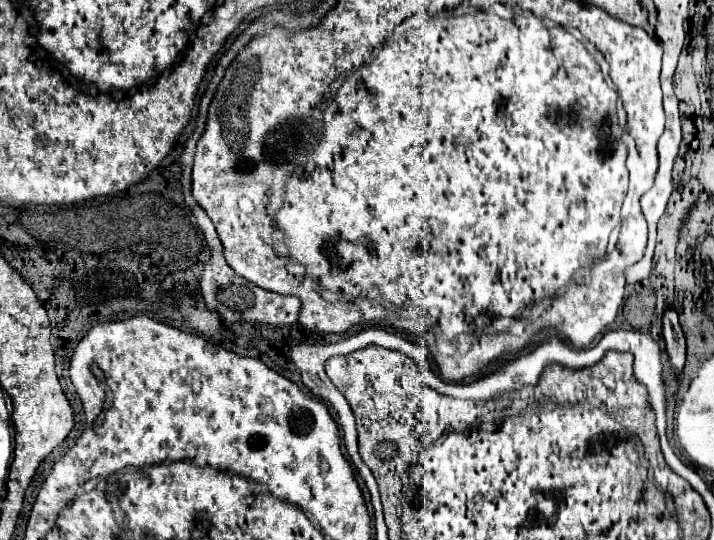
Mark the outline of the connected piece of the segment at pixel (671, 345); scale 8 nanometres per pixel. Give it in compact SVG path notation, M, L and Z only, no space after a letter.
M674 307L664 309L664 339L666 339L666 351L670 355L674 371L682 373L684 359L686 359L686 345L684 345L682 327L678 323L678 313L674 311Z

